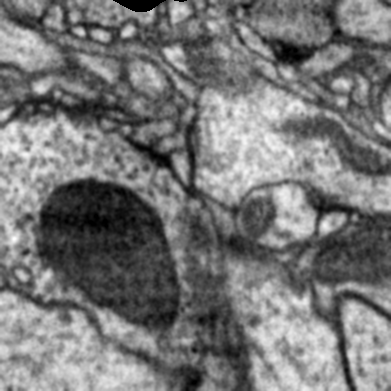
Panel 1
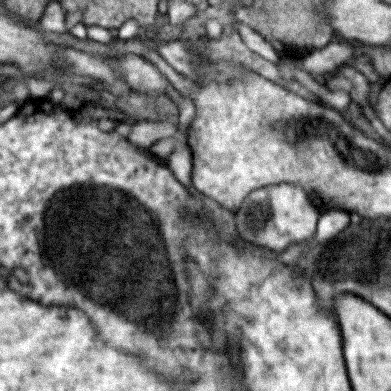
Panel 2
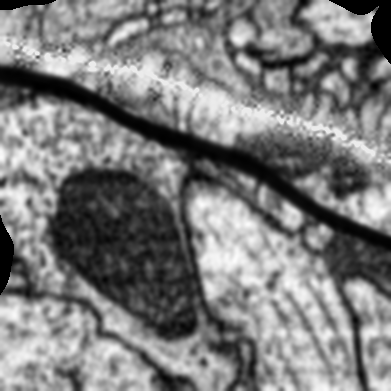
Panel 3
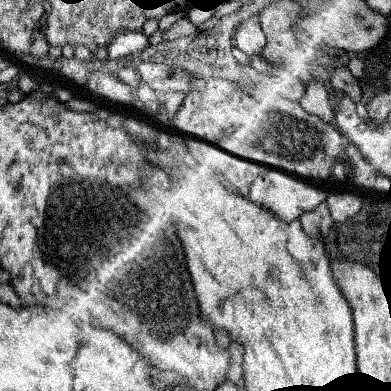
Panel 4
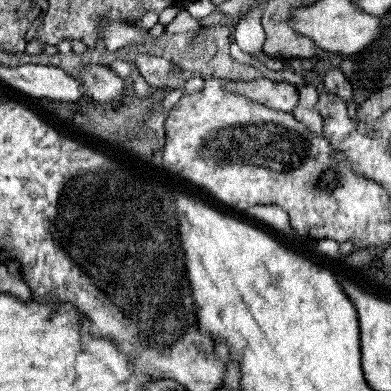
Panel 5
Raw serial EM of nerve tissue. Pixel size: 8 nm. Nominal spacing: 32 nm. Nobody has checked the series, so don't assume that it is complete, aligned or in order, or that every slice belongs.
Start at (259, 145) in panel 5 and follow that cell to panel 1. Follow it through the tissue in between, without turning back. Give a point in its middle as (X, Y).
(265, 135)

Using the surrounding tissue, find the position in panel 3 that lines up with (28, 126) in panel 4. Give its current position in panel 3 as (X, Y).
(41, 123)

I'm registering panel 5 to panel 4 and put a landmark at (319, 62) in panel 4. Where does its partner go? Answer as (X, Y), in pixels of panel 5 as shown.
(314, 68)

